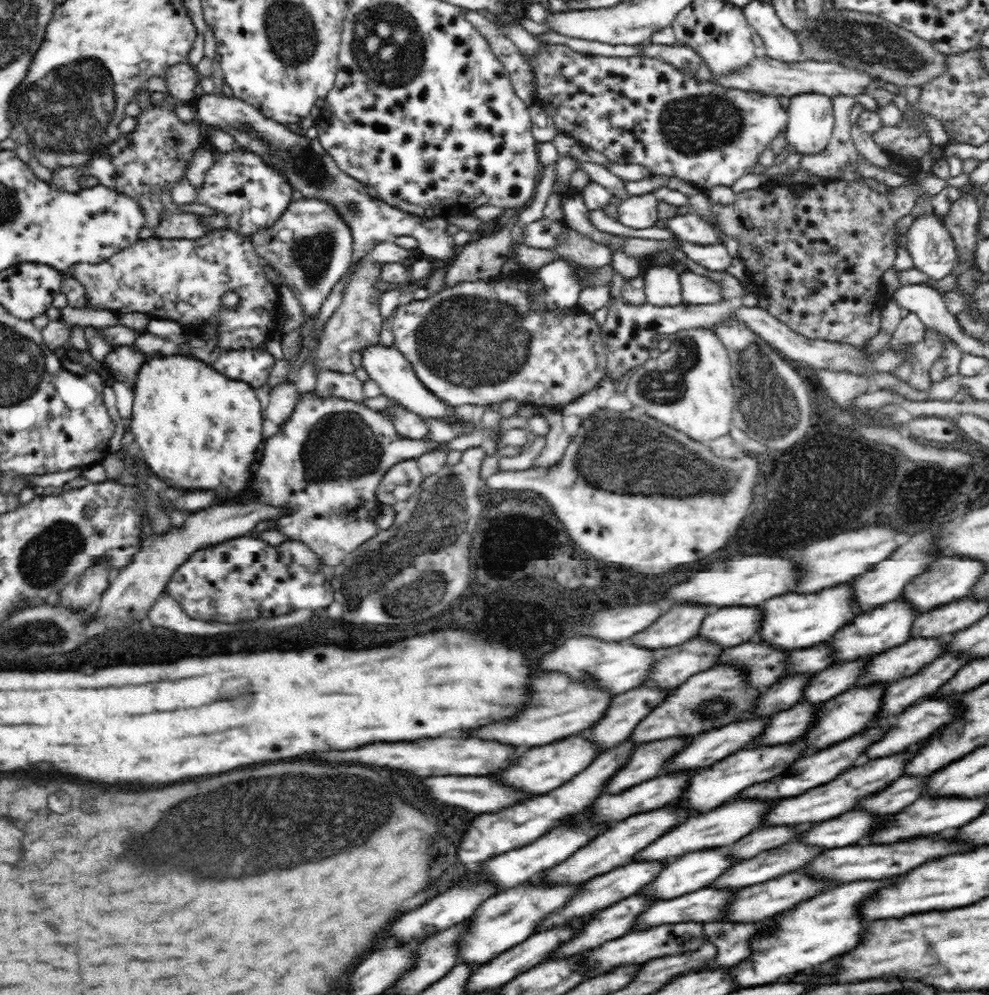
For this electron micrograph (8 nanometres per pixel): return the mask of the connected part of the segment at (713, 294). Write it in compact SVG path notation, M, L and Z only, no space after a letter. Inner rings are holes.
M683 269L680 281L683 304L714 304L723 300L718 287L706 277Z

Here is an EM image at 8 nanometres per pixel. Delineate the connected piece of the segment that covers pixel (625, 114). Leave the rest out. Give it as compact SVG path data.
M555 44L546 45L545 49L535 52L535 55L522 54L524 62L530 66L533 78L536 83L535 101L544 108L554 106L556 114L550 114L556 120L556 129L560 134L571 136L585 148L596 150L616 164L641 164L652 172L652 174L665 174L666 176L680 178L686 182L692 182L703 190L716 187L718 185L731 186L738 178L744 175L744 170L754 166L764 150L764 146L771 143L772 138L787 128L788 115L778 104L774 96L764 96L758 92L744 92L742 89L722 88L719 84L712 84L708 80L698 80L697 77L690 77L681 69L674 68L671 64L666 64L657 57L631 56L631 57L606 57L600 55L589 55L577 52L567 45Z

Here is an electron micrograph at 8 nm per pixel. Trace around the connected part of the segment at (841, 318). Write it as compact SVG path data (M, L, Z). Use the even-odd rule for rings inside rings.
M934 146L934 150L922 158L922 168L914 172L910 184L894 190L890 198L880 198L862 184L848 186L842 182L794 190L788 190L788 185L775 186L768 192L743 190L734 193L733 201L729 203L710 202L708 212L714 218L711 225L716 226L720 245L725 245L730 238L738 242L738 257L746 267L748 280L757 288L757 295L768 300L762 309L774 319L806 339L848 343L864 349L882 326L882 310L887 304L882 276L894 268L897 244L894 225L912 212L919 180L932 174L932 165L944 155L944 147Z

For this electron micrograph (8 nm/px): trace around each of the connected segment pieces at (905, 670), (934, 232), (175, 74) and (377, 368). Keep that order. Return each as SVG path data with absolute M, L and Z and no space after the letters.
M914 637L902 646L894 646L885 652L872 655L866 670L865 681L890 683L916 676L928 668L934 660L947 654L948 638Z
M936 215L920 217L910 228L905 248L912 258L913 268L930 279L940 280L957 266L956 243L937 222Z
M180 63L166 72L166 86L178 103L192 103L199 90L199 75L196 67L189 63Z
M376 344L372 345L372 348L364 352L361 364L364 364L364 368L368 370L369 378L379 385L382 395L393 398L408 411L420 415L425 420L437 420L448 426L468 424L469 421L462 419L456 407L442 402L442 399L424 387L410 362L398 350L394 350L394 347L384 350L384 348L376 348Z

